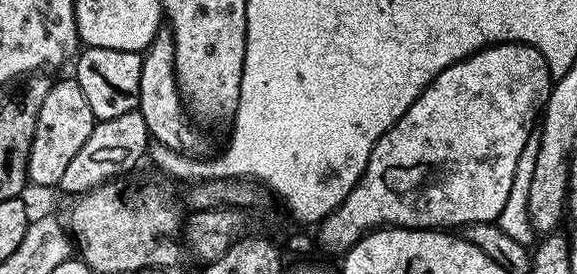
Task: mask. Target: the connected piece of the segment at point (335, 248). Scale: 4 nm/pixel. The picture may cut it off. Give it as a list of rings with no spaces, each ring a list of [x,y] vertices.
[[[513,41],[490,45],[464,61],[445,67],[403,118],[377,139],[357,187],[349,191],[347,198],[324,221],[318,222],[318,244],[331,253],[343,255],[380,227],[451,231],[456,228],[454,225],[498,222],[509,199],[517,159],[536,128],[537,114],[551,94],[552,84],[553,74],[545,55],[537,47],[516,45]]]

